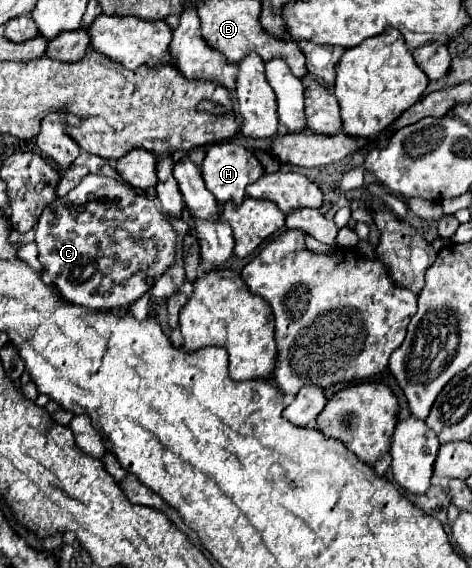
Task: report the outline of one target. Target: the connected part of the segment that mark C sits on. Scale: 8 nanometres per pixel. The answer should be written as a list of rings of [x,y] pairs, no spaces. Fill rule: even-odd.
[[[86,175],[78,187],[66,197],[58,197],[50,203],[36,225],[38,259],[46,269],[50,281],[60,289],[60,295],[76,305],[88,309],[108,309],[116,311],[120,305],[128,305],[144,295],[156,279],[174,261],[174,241],[176,233],[168,223],[168,217],[158,209],[158,205],[146,195],[138,193],[130,185],[122,185],[116,179]]]

